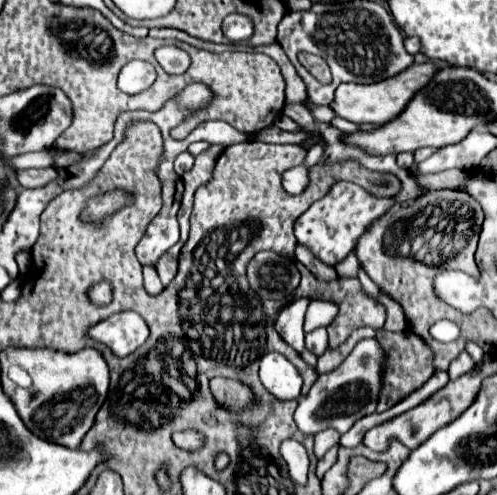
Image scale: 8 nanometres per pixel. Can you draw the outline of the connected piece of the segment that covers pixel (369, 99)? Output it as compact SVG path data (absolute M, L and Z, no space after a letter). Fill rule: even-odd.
M431 61L422 64L414 63L406 70L402 70L400 74L374 82L374 84L354 84L354 82L340 84L336 88L336 96L330 108L334 110L336 116L350 120L354 124L384 124L386 120L392 120L394 116L398 116L398 112L402 112L402 108L406 106L406 100L410 100L410 96L414 96L418 88L428 84L430 76L437 70L438 67L434 66Z

